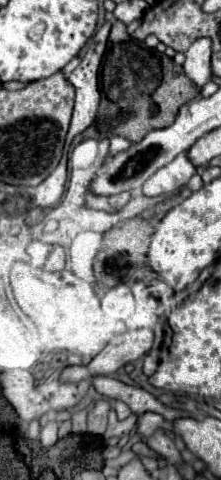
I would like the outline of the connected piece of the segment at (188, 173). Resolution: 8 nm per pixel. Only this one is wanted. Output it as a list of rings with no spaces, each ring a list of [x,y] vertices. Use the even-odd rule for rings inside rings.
[[[180,153],[172,163],[160,167],[142,187],[142,193],[146,197],[158,197],[176,193],[180,187],[184,187],[190,177],[196,173],[196,167],[186,159],[186,153]]]

